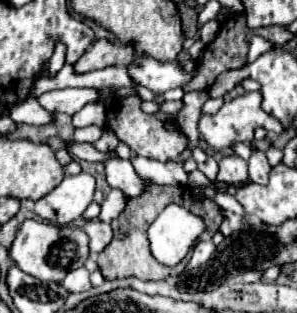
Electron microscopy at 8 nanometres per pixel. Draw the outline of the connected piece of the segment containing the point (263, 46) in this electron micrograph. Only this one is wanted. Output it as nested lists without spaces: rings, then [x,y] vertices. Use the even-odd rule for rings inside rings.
[[[253,36],[250,40],[250,48],[247,58],[259,57],[259,52],[267,52],[274,48],[274,45],[260,36]]]

